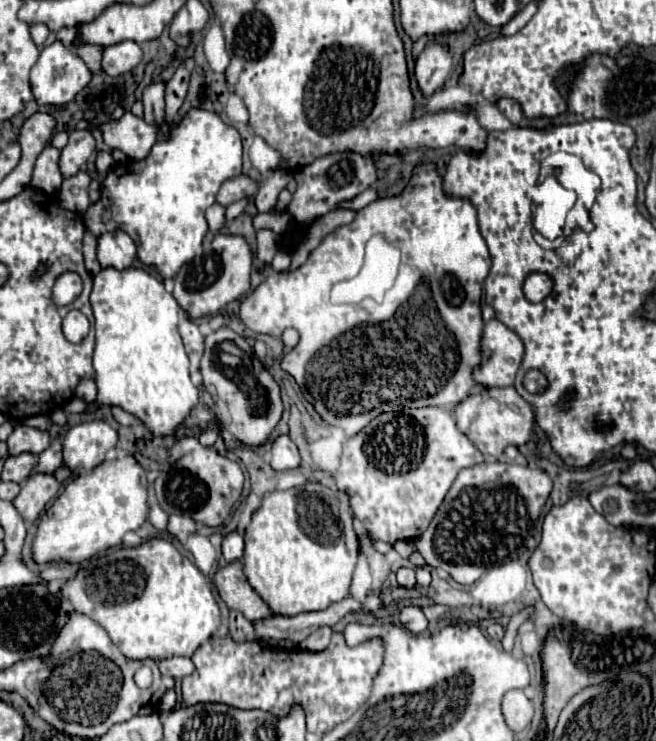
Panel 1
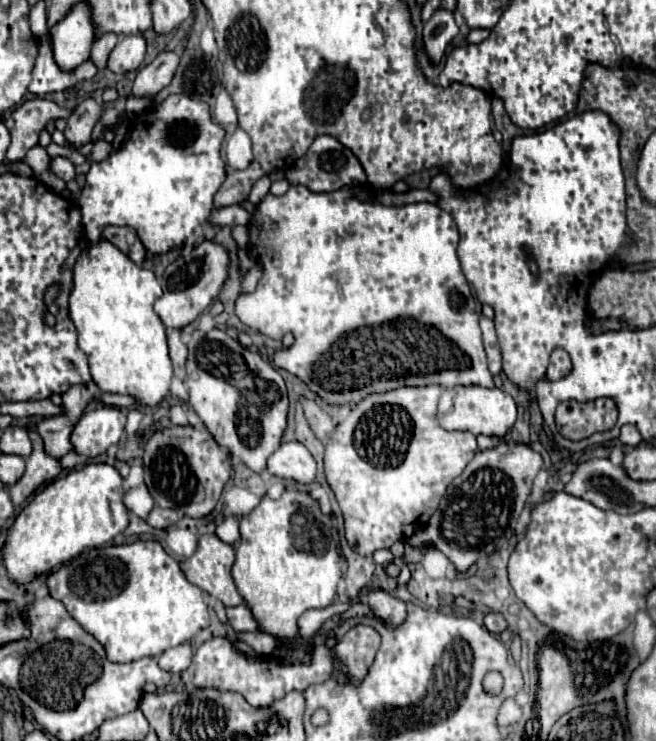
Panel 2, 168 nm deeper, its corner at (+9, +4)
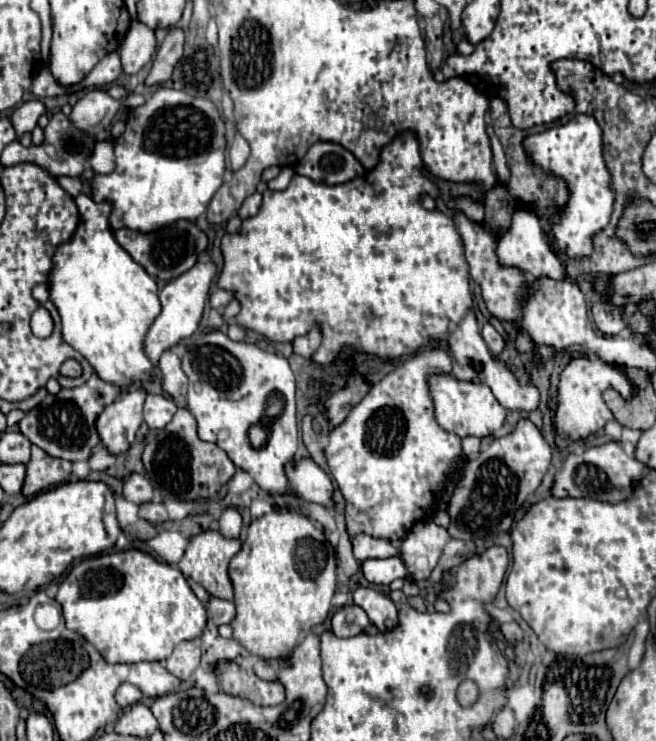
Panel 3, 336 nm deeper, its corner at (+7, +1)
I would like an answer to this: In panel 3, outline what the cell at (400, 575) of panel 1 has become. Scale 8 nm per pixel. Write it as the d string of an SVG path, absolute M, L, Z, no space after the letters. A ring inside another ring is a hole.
M389 557L389 559L367 559L361 563L363 575L369 583L377 585L389 585L391 581L405 577L405 567L399 557Z

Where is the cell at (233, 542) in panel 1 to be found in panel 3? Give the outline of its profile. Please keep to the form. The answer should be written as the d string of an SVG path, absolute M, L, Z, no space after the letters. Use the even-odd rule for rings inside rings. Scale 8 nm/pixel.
M227 507L219 519L219 533L223 537L229 537L229 539L239 539L239 533L241 533L241 515L237 509L233 507Z

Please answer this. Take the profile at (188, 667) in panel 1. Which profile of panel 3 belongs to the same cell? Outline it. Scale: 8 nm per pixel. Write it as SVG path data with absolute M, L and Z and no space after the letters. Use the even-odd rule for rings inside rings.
M183 641L175 647L171 657L165 661L165 667L169 673L173 673L181 681L185 681L199 667L199 659L201 659L199 643L197 641Z

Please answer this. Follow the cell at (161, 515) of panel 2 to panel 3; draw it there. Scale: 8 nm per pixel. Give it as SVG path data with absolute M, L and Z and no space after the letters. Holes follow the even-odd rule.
M153 501L143 503L139 507L139 517L145 519L145 521L149 521L149 523L153 523L153 525L159 525L163 521L169 521L169 515L167 515L165 505L163 503L153 503Z

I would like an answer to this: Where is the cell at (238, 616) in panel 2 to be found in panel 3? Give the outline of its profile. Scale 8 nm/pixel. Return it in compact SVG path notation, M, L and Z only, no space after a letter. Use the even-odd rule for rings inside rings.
M217 597L209 599L209 609L213 615L213 621L217 625L229 625L235 619L235 603L233 601L223 601Z

